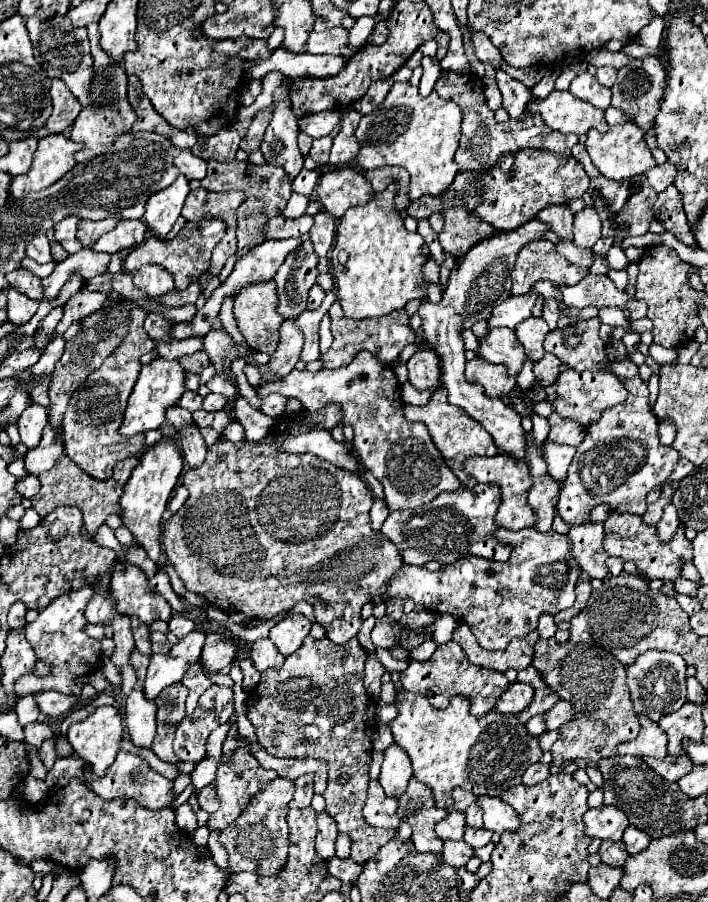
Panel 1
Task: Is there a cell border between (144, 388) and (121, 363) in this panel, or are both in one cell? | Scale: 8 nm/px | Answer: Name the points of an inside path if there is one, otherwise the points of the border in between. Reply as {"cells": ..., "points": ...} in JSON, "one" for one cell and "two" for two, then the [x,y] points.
{"cells":"two","points":[[142,365],[139,378],[129,397],[119,433],[125,437],[130,437],[144,432]]}

